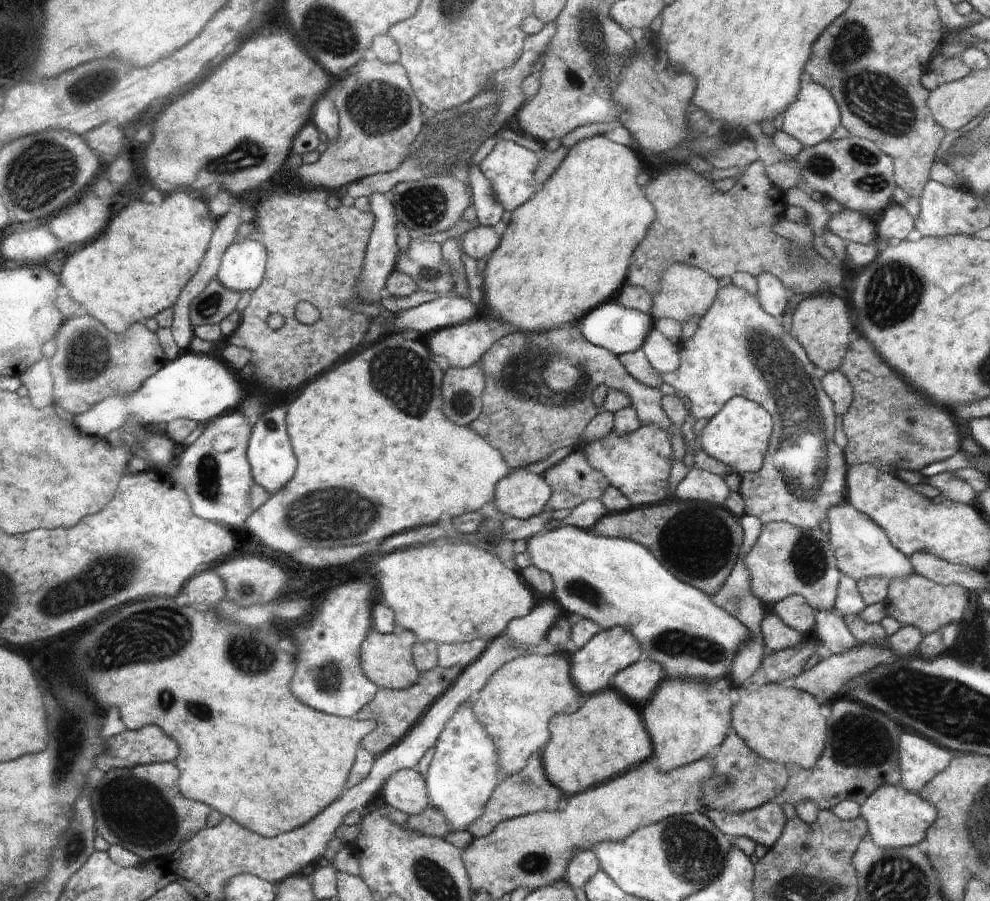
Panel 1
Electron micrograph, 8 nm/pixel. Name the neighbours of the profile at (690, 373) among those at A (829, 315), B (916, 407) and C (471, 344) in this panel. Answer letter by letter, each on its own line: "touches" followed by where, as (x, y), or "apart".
A: touches (804, 348)
B: touches (845, 457)
C: apart

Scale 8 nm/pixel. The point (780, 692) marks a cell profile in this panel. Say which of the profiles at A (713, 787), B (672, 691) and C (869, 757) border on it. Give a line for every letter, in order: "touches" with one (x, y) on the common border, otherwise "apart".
A: touches (755, 750)
B: touches (734, 707)
C: touches (812, 766)

